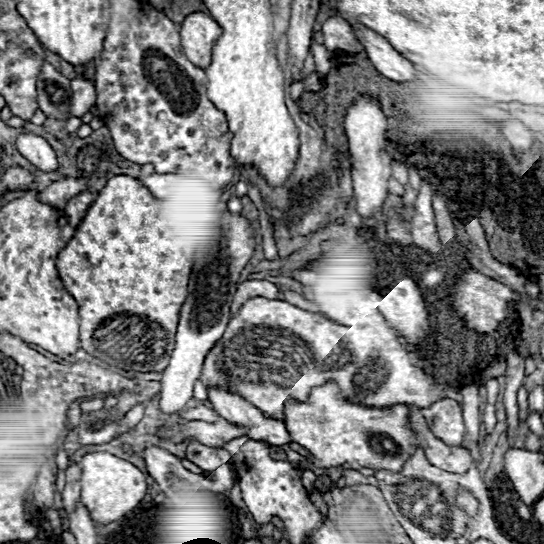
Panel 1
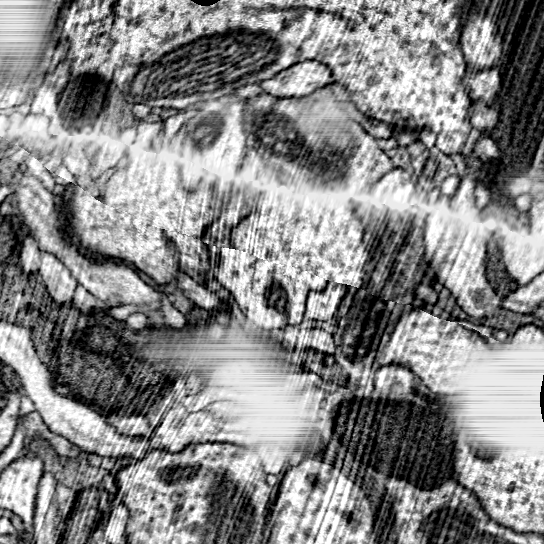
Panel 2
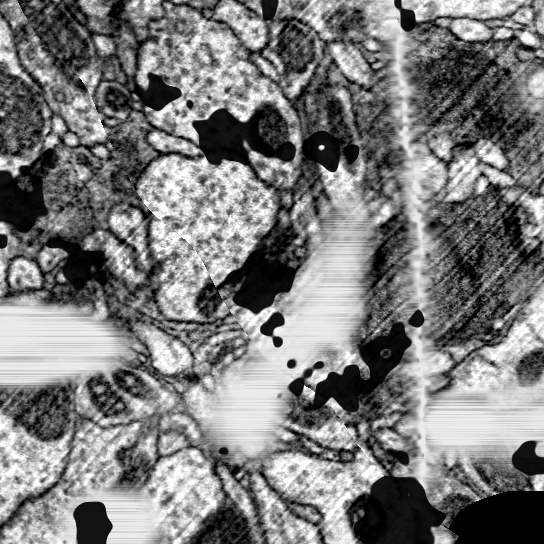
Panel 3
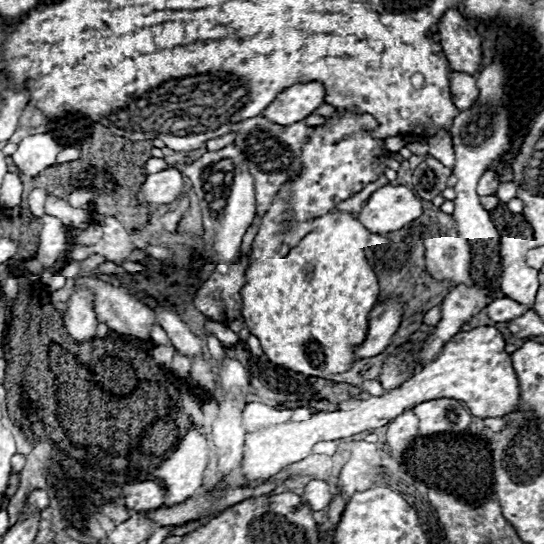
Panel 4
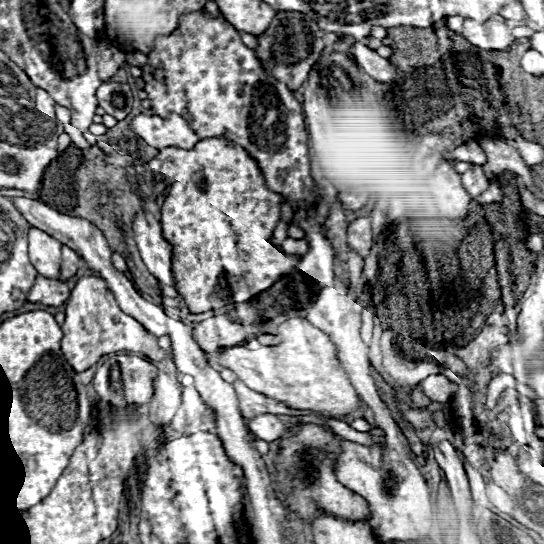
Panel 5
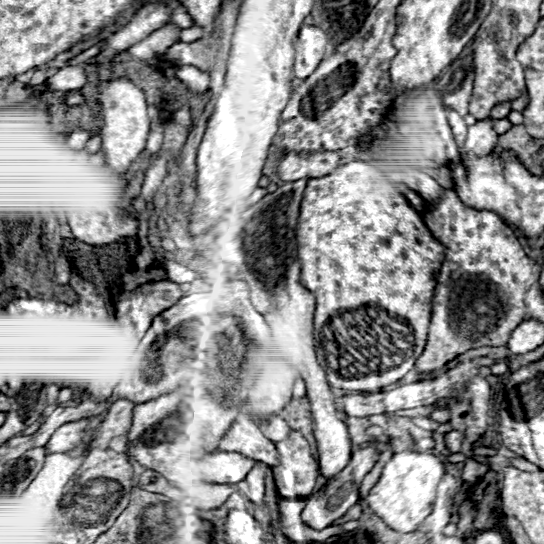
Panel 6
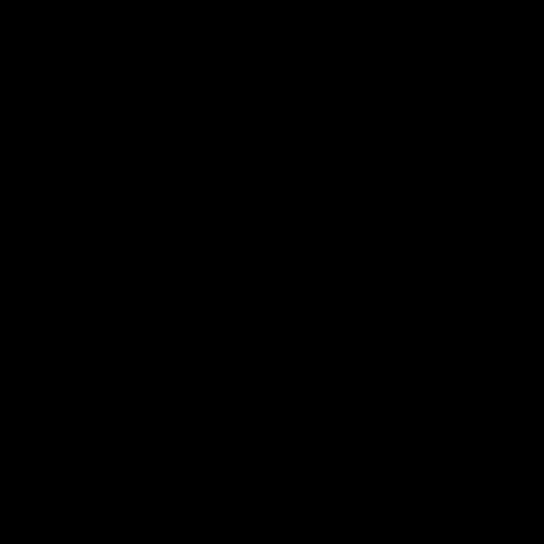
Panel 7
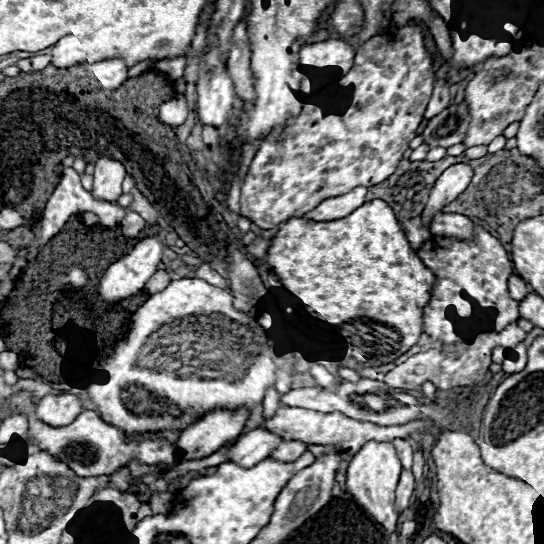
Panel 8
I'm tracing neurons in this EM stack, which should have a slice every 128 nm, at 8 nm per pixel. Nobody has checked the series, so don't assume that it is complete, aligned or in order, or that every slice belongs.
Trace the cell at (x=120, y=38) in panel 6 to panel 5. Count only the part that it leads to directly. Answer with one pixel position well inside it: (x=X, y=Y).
(x=496, y=37)

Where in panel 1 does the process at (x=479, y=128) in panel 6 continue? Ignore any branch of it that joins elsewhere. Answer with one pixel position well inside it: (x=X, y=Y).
(x=38, y=152)

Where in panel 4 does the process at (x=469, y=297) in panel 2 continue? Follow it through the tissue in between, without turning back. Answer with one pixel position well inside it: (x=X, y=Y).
(x=482, y=134)

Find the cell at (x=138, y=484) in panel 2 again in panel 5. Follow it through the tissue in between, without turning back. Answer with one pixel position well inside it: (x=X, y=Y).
(x=309, y=454)

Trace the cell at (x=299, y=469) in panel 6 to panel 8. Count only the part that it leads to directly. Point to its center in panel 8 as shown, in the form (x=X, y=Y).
(x=289, y=450)

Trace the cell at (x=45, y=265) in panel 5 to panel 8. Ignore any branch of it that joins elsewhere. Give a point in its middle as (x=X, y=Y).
(x=536, y=309)

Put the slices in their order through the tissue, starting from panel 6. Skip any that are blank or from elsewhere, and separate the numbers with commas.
6, 1, 8, 3, 5, 4, 2

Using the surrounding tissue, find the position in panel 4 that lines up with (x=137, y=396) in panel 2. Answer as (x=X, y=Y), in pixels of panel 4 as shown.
(x=166, y=453)

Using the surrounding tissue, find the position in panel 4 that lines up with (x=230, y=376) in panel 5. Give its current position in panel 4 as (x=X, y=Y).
(x=335, y=443)

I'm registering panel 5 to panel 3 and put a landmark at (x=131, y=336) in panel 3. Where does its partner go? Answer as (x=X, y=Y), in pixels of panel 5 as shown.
(x=146, y=334)

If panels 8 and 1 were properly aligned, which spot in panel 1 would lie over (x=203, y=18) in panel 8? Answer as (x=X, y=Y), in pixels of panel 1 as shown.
(x=308, y=1)

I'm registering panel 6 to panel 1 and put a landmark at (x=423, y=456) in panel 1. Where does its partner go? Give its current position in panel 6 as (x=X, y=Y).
(x=91, y=458)

